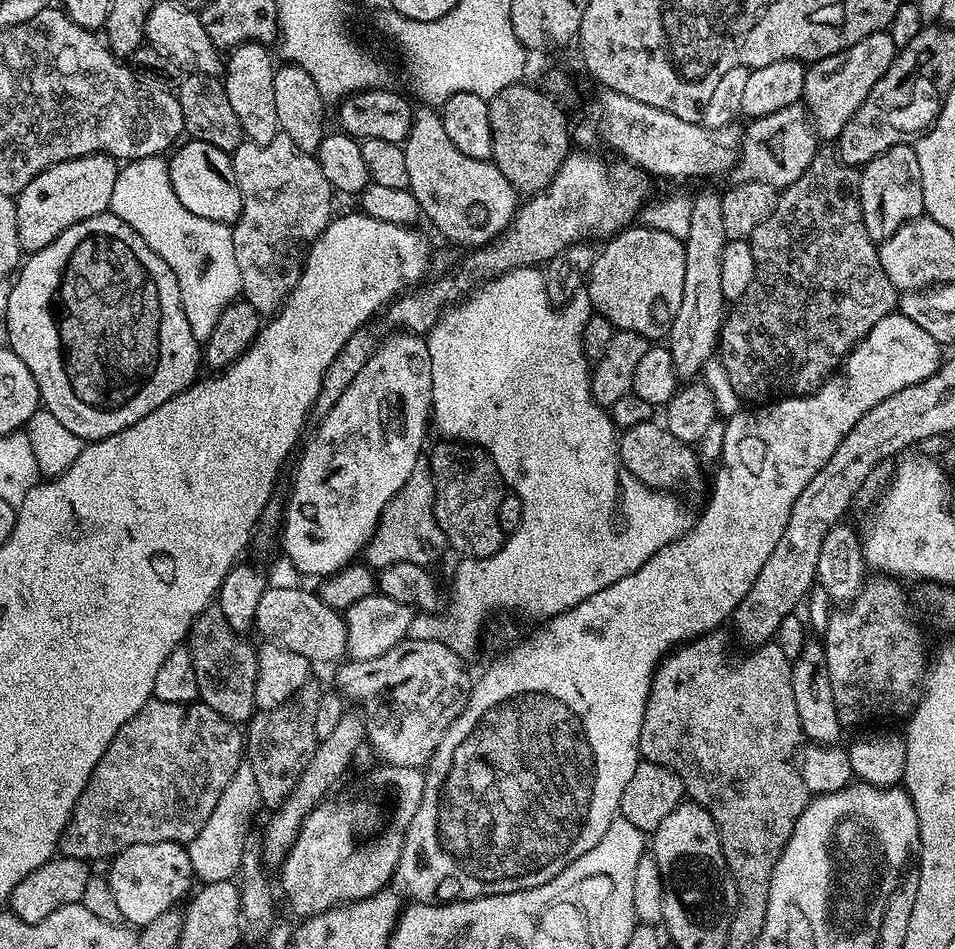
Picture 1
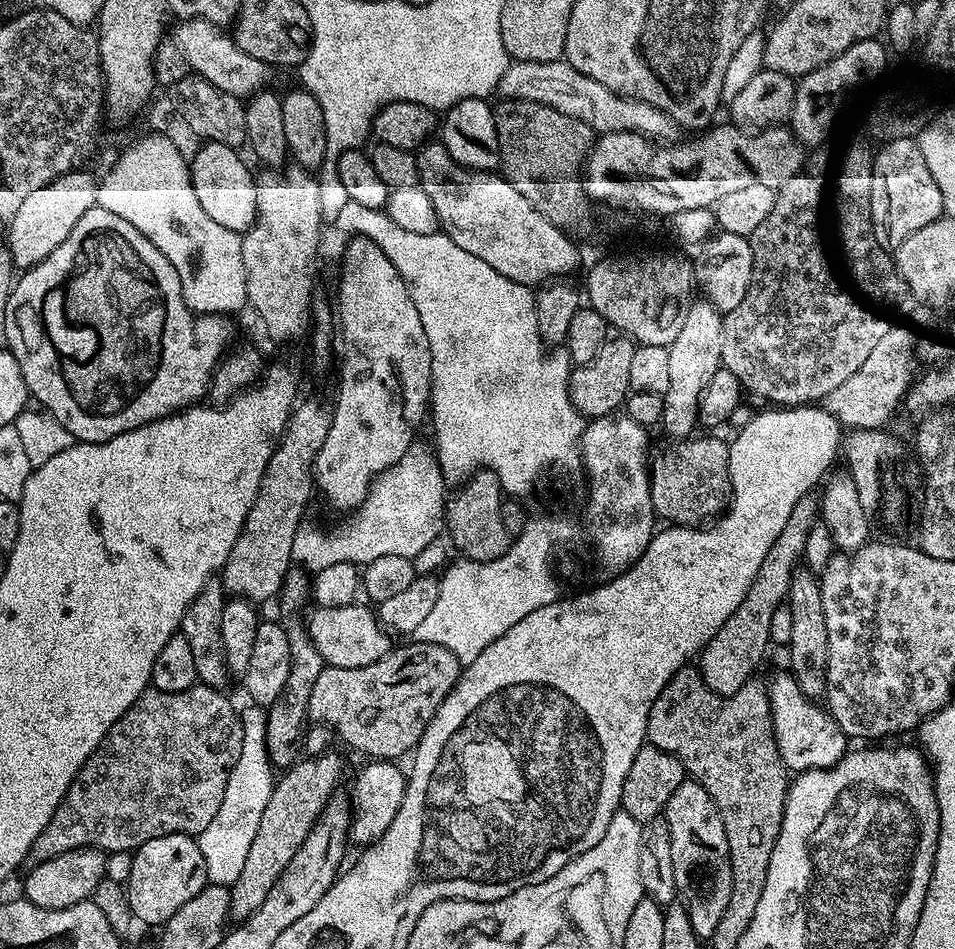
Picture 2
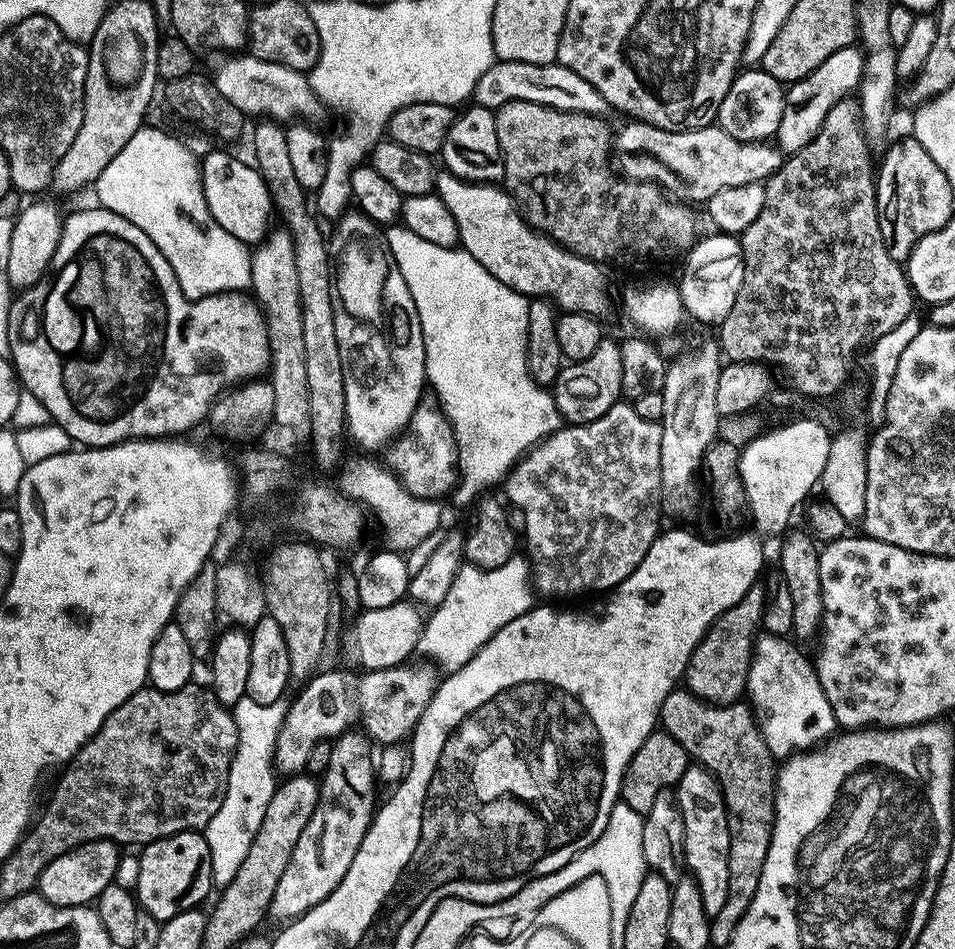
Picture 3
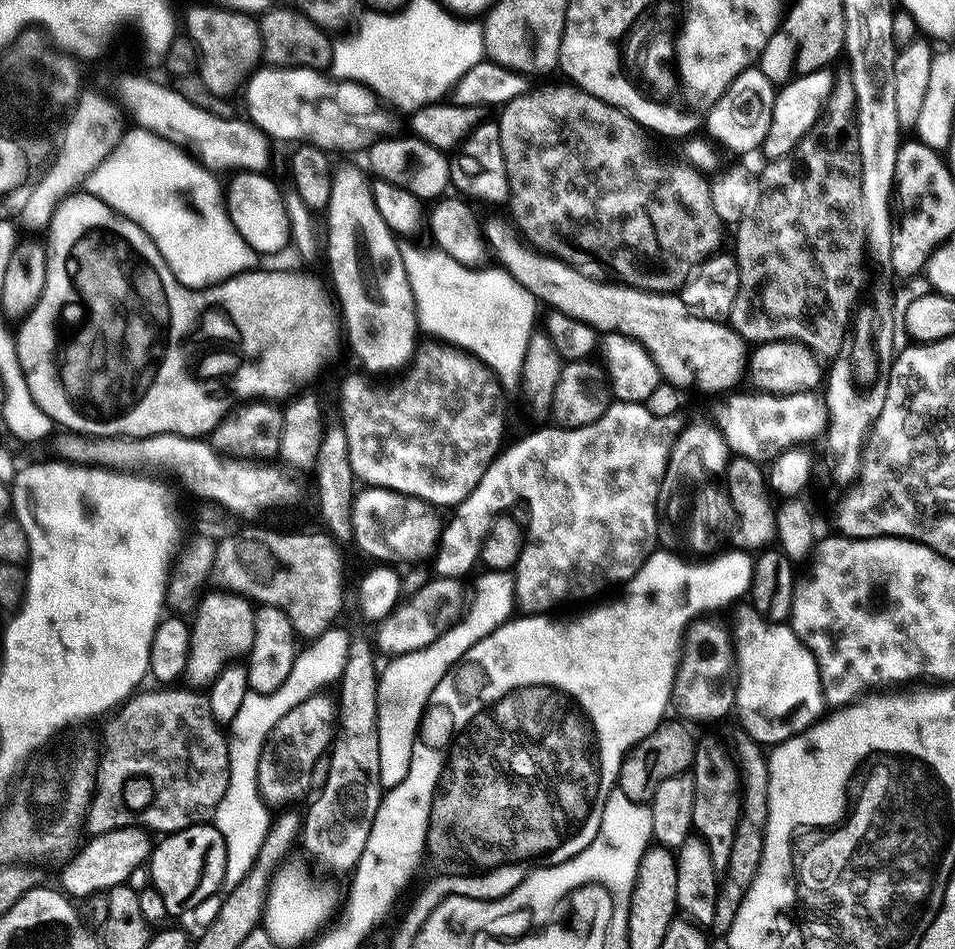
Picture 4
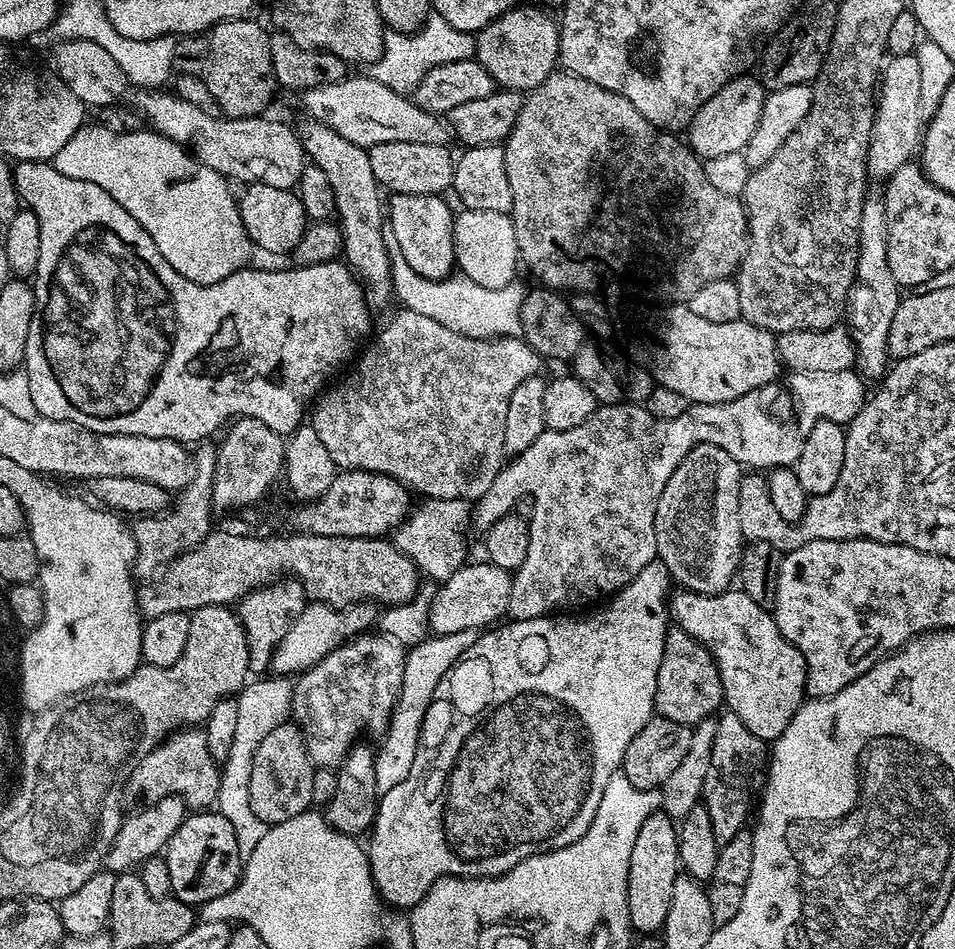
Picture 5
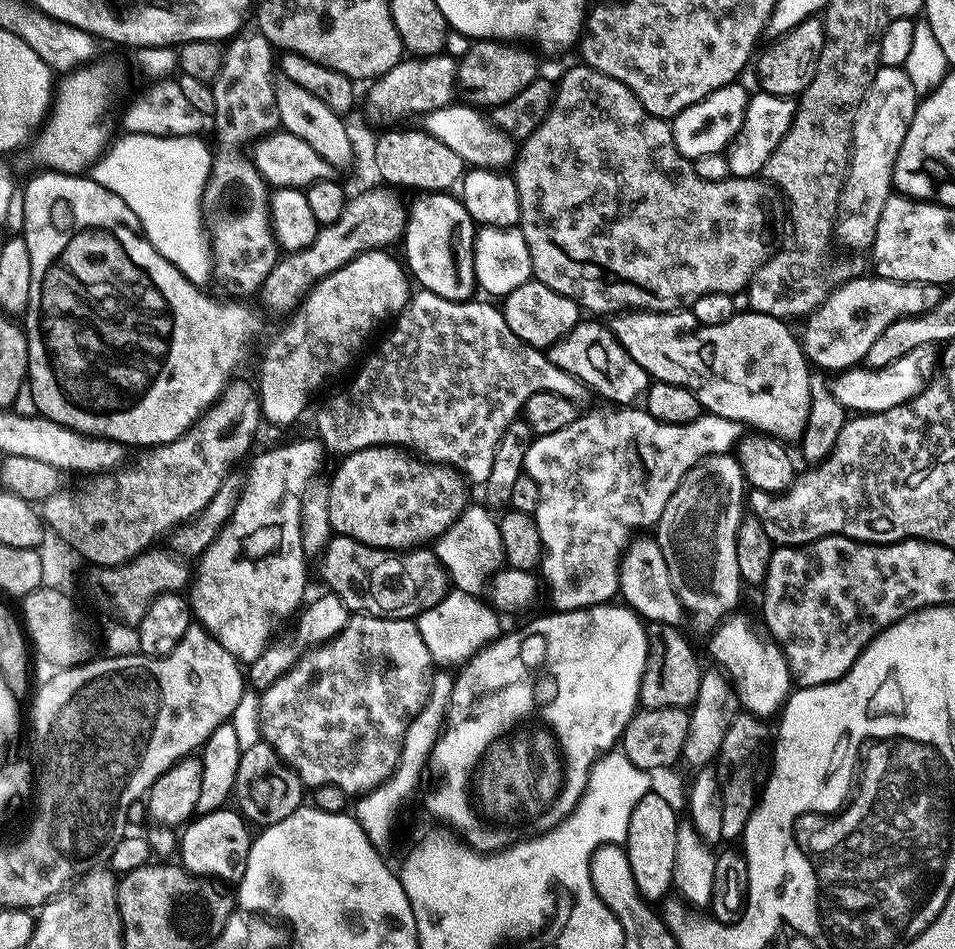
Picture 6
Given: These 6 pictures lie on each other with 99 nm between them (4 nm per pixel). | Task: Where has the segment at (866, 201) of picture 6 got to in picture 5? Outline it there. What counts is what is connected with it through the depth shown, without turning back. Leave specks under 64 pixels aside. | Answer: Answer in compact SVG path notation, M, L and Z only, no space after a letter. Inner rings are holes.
M893 56L885 63L878 81L876 117L872 123L872 137L868 143L868 175L873 181L887 181L898 166L909 163L922 144L926 122L921 109L921 75L918 58Z

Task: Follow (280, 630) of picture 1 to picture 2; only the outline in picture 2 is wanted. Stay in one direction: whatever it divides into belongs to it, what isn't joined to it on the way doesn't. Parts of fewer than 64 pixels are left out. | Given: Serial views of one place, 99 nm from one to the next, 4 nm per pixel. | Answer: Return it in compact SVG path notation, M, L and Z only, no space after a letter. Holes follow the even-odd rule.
M360 602L338 605L336 608L313 607L313 612L306 619L306 627L310 642L314 642L314 650L322 654L325 665L329 668L357 668L370 666L370 662L378 662L390 650L389 633L379 619Z

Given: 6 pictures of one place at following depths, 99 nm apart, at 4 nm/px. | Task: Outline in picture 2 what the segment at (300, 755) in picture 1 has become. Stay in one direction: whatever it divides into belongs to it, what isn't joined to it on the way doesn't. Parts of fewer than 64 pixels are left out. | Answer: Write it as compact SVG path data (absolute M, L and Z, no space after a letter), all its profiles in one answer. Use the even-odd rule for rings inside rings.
M303 623L287 625L290 638L290 675L286 678L286 686L282 686L282 694L274 703L267 705L266 711L266 750L273 769L287 770L296 763L301 755L301 744L304 739L306 725L309 723L308 707L310 693L314 691L314 682L318 682L318 674L326 667L322 654L314 650L314 642L310 642L307 627Z

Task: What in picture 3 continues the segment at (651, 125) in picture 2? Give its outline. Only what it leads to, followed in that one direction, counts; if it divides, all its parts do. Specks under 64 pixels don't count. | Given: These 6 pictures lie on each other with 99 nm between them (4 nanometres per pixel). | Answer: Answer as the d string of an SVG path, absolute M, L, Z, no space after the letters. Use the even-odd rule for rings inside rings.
M496 60L490 70L486 70L482 78L478 78L474 100L479 107L493 110L499 110L503 104L515 100L525 100L535 104L548 104L560 112L589 112L592 116L598 116L609 111L608 103L601 98L598 90L594 90L594 86L590 86L590 82L586 82L586 78L558 63L531 64Z

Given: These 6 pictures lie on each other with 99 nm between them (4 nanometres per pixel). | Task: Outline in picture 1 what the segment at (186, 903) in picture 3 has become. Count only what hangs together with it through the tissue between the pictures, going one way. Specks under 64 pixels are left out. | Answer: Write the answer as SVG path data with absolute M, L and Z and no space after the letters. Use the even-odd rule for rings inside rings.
M150 842L126 846L126 850L111 857L108 866L106 879L110 891L118 902L118 910L122 910L122 918L132 926L143 926L158 918L158 914L166 914L166 910L177 907L179 900L183 901L194 888L190 854L183 844Z

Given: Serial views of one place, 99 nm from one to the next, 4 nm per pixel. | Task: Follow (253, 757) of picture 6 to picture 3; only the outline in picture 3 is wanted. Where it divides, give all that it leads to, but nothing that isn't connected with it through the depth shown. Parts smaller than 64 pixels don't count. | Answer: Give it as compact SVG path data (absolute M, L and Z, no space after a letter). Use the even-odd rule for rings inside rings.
M321 672L307 681L309 683L288 704L281 728L277 732L277 740L273 750L272 763L277 773L284 772L285 777L303 773L310 762L310 754L314 746L323 740L336 740L349 731L352 715L356 712L356 704L348 693L348 680L340 672Z

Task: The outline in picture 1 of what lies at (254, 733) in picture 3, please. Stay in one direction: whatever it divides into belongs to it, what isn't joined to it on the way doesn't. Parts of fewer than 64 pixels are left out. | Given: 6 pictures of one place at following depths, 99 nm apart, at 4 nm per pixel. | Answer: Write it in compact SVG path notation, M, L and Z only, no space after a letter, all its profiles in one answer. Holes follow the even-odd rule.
M247 762L241 763L219 798L218 805L210 814L206 826L186 846L190 854L192 873L201 883L228 881L237 877L247 847L245 844L251 815L259 806L260 795L253 768Z

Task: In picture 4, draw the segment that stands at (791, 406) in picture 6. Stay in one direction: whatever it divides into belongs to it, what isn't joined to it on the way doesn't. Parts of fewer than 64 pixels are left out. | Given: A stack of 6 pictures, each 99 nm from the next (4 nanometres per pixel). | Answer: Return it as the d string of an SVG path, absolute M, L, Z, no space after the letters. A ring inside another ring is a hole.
M507 219L504 220L492 220L485 225L484 232L491 255L496 255L500 259L497 260L499 267L511 274L522 286L526 286L526 290L530 290L530 294L535 296L541 305L549 304L547 306L549 309L570 314L570 318L578 318L578 322L586 322L586 326L595 328L597 333L617 332L626 334L631 340L637 340L648 351L650 358L654 358L654 366L658 366L661 377L681 390L697 388L700 392L728 394L739 385L736 383L740 379L745 379L750 361L750 348L727 323L692 315L691 310L676 294L644 292L641 288L630 288L627 284L609 282L607 279L595 280L594 277L587 276L589 274L587 271L573 268L565 260L555 260L552 256L537 252L521 239L515 227Z

